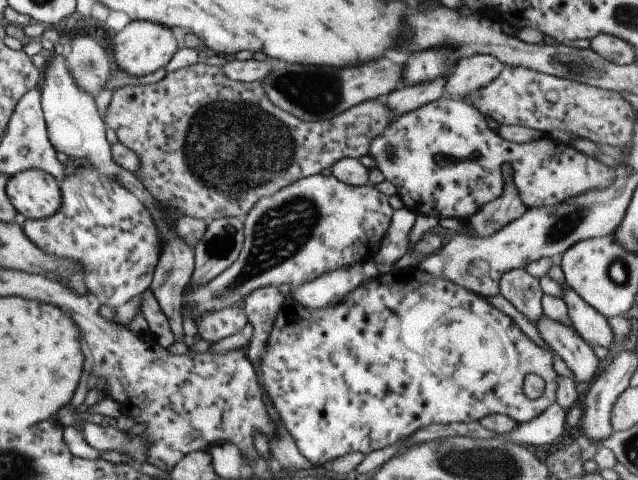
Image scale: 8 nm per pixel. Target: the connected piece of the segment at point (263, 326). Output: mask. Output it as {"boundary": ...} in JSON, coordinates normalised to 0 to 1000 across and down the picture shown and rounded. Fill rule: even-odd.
{"boundary":[[[408,598],[389,613],[376,638],[395,683],[384,738],[400,773],[408,767],[431,658],[448,625],[450,619],[439,613],[433,598]]]}

